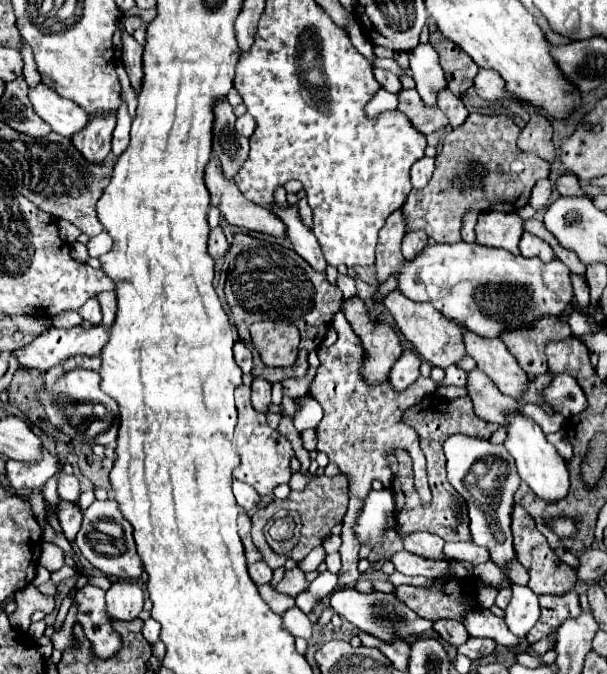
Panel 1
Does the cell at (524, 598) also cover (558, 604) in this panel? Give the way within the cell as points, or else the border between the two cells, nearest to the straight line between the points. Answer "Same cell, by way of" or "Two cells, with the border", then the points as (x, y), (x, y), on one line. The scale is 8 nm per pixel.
Two cells, with the border (526, 637), (529, 634), (529, 631), (533, 630), (533, 627), (537, 624), (537, 621), (539, 621), (540, 619), (540, 603), (538, 600), (538, 596)

